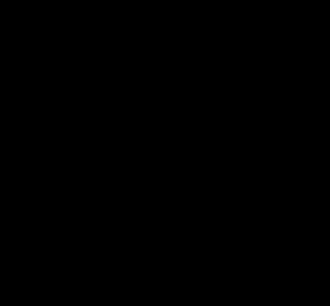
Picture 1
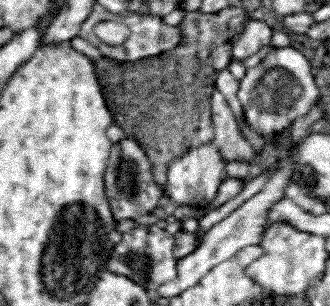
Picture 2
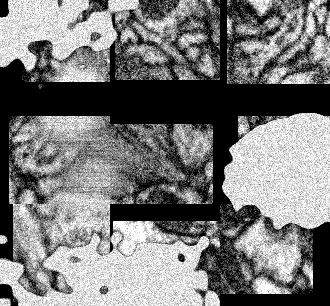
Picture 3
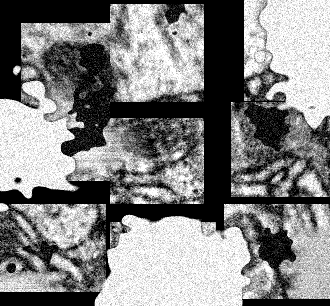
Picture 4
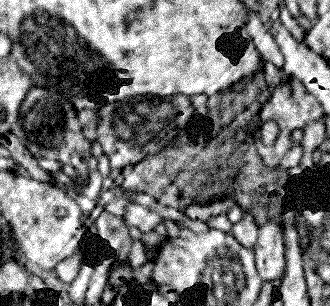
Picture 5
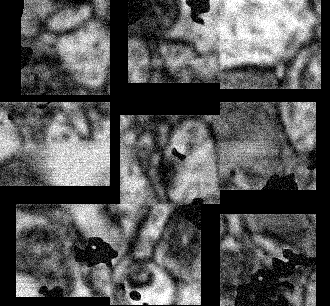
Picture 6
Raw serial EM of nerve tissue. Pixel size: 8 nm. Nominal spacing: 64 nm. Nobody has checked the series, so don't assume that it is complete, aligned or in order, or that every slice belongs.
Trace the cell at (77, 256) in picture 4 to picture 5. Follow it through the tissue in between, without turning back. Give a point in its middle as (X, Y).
(67, 271)

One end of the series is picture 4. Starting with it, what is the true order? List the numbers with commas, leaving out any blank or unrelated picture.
4, 5, 3, 2, 6

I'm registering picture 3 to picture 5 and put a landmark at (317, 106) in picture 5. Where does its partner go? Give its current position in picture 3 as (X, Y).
(16, 149)

